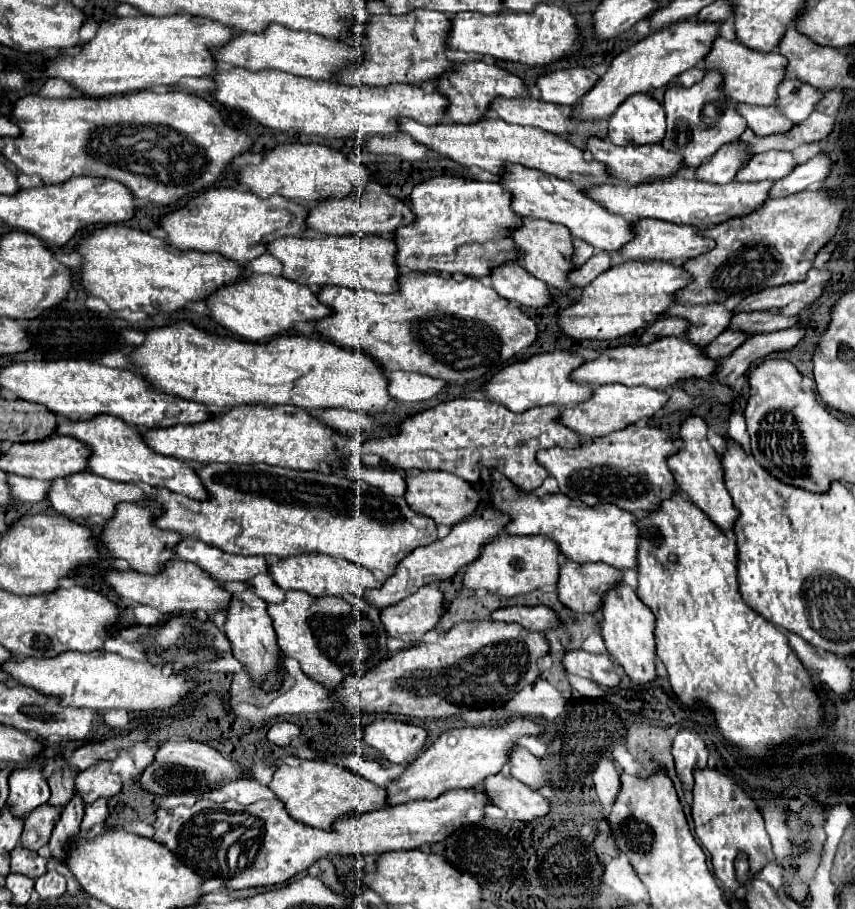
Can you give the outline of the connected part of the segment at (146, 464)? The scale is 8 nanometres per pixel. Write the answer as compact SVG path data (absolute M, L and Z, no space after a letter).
M97 416L87 422L71 422L71 420L61 420L57 426L57 434L67 434L75 436L77 440L85 442L93 454L89 462L89 470L95 472L97 476L115 480L115 482L145 482L155 488L167 488L175 494L183 494L193 500L209 500L209 492L203 488L199 474L195 468L191 468L187 462L181 462L173 456L163 456L157 454L147 446L143 440L141 432L133 426L127 426L123 420L115 416Z

